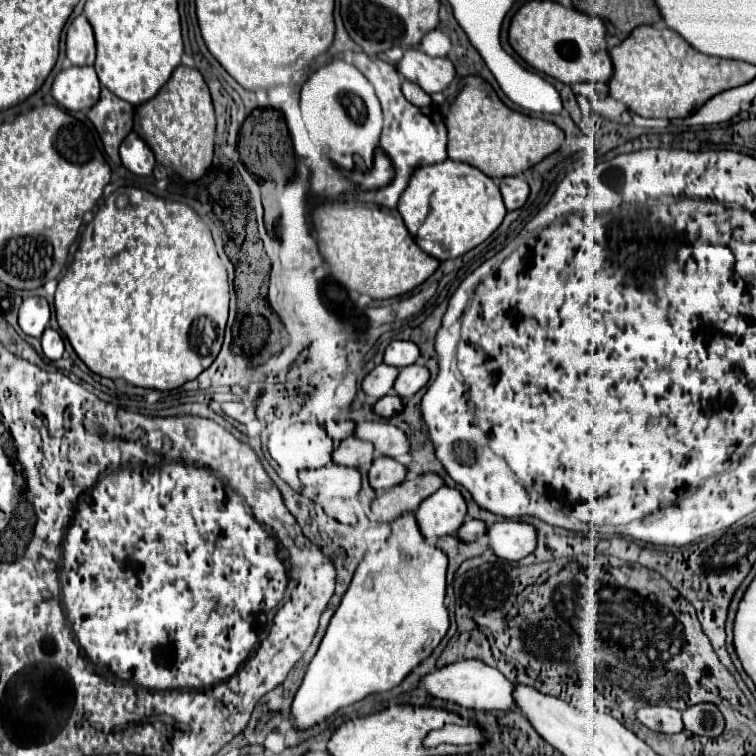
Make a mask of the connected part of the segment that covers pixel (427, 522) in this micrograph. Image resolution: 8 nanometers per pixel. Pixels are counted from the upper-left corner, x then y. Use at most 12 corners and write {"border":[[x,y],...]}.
{"border":[[442,486],[416,510],[426,540],[456,534],[462,494]]}

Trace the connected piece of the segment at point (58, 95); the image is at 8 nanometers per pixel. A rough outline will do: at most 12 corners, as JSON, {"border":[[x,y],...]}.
{"border":[[94,66],[62,70],[54,100],[74,112],[98,102]]}

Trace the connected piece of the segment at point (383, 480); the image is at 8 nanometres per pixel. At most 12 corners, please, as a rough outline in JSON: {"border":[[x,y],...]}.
{"border":[[380,456],[372,462],[368,482],[376,492],[400,484],[406,468]]}

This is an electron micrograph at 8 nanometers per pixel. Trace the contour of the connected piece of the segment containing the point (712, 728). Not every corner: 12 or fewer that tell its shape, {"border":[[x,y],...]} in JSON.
{"border":[[694,704],[682,712],[684,730],[718,736],[724,718],[714,704]]}

